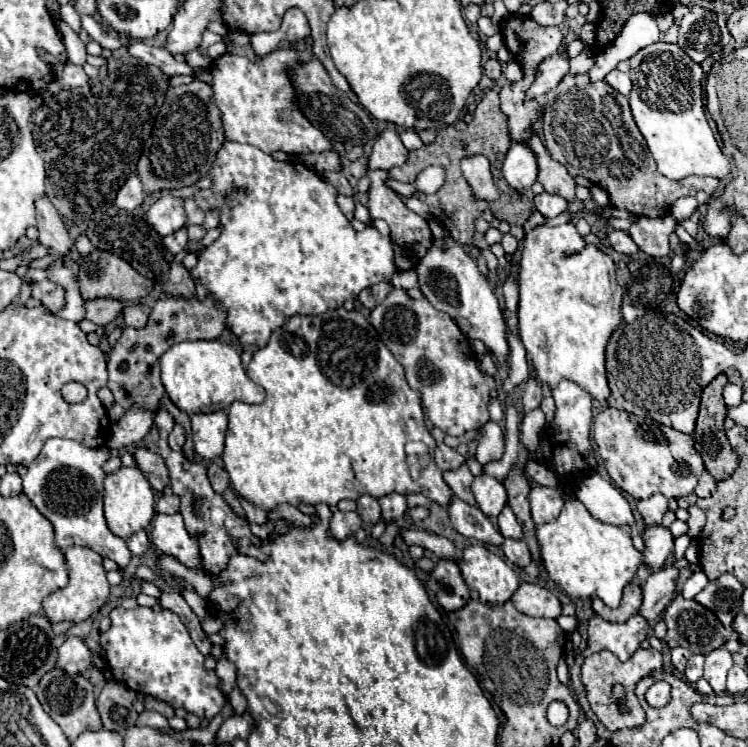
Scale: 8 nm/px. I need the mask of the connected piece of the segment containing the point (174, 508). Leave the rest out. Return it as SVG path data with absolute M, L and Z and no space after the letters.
M167 491L165 495L161 495L159 503L157 503L157 511L159 513L177 513L179 511L179 497L173 495L171 491Z

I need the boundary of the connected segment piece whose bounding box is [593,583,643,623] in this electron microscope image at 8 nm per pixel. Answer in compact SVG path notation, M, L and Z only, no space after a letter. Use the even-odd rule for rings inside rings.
M629 583L623 591L623 601L617 609L609 609L601 599L593 599L593 611L603 617L605 621L611 623L623 623L627 621L631 615L635 615L641 607L641 587L637 583Z

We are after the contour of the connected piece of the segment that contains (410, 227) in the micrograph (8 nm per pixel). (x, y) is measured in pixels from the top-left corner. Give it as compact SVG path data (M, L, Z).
M369 171L369 179L371 179L371 189L369 189L369 211L373 219L385 219L387 225L391 227L391 241L395 245L395 265L399 271L405 269L413 269L421 257L427 253L427 249L431 247L431 229L427 225L427 221L419 215L415 215L413 211L409 211L403 203L403 199L385 185L387 179L387 171Z

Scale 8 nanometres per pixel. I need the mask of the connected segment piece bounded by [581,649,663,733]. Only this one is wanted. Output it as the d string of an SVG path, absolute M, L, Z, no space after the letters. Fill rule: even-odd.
M637 649L629 661L619 661L611 651L599 651L585 659L581 665L581 681L585 685L585 695L591 705L591 711L595 717L603 723L607 731L619 731L619 729L635 729L645 723L645 711L641 707L634 689L637 683L647 677L649 673L663 667L663 657L657 649ZM615 683L623 685L626 691L624 707L615 704L611 698L612 688Z

